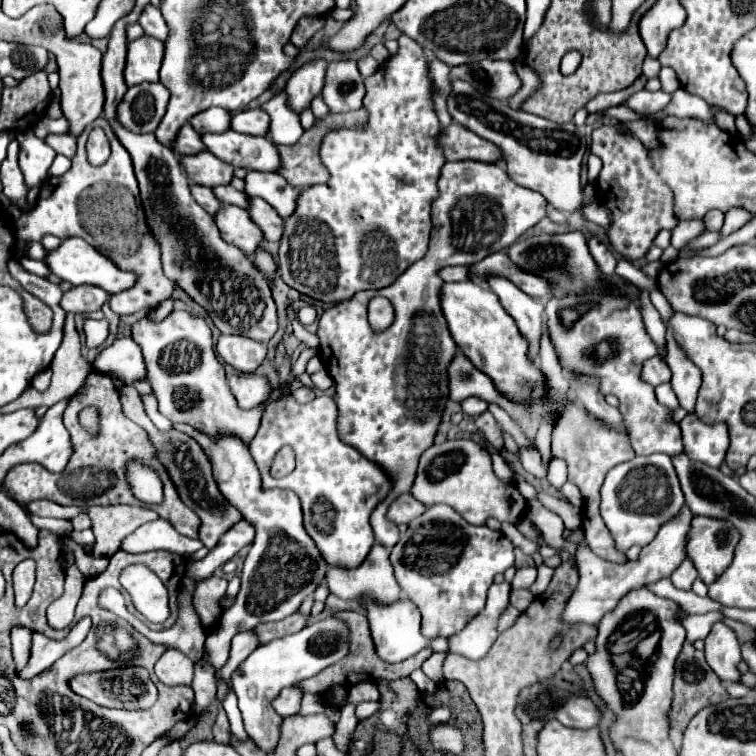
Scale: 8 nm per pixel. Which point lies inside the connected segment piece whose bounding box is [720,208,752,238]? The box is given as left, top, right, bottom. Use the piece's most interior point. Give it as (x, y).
(735, 218)

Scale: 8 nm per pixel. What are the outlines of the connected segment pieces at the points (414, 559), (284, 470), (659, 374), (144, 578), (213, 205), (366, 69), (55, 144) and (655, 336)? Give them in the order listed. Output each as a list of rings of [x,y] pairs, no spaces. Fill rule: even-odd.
[[[444,504],[430,506],[422,516],[408,524],[406,534],[390,552],[398,584],[404,592],[408,592],[412,602],[416,602],[422,614],[422,634],[428,638],[450,638],[452,632],[460,632],[470,616],[474,618],[484,608],[486,590],[492,586],[494,576],[514,566],[514,544],[506,540],[502,532],[490,530],[488,526],[472,526],[462,516],[450,514],[454,512]]]
[[[284,446],[284,448],[278,450],[278,454],[276,454],[274,462],[272,462],[270,472],[272,472],[272,474],[278,472],[278,478],[282,478],[282,476],[290,474],[292,470],[294,470],[294,452],[292,452],[290,446]]]
[[[658,356],[650,358],[648,362],[644,362],[642,366],[642,378],[644,382],[648,382],[650,386],[658,386],[664,382],[670,382],[670,368],[666,366],[666,362],[662,362]]]
[[[128,566],[128,570],[122,570],[120,584],[130,594],[134,608],[148,622],[164,622],[170,616],[166,586],[146,566]]]
[[[192,184],[192,186],[190,186],[190,192],[192,192],[194,200],[196,200],[208,214],[216,214],[216,210],[220,208],[220,202],[216,200],[216,196],[212,194],[212,190],[210,190],[208,186]]]
[[[364,56],[358,60],[358,68],[363,78],[373,75],[379,68],[379,63],[372,56]]]
[[[50,134],[48,138],[44,138],[58,154],[64,154],[66,158],[72,158],[76,152],[76,138],[68,136],[68,134]]]
[[[642,290],[640,292],[640,310],[642,310],[642,316],[644,316],[644,324],[646,324],[646,330],[650,334],[650,338],[654,340],[656,348],[660,350],[660,358],[666,360],[666,326],[658,314],[658,310],[652,306],[650,298],[648,298],[648,292]]]

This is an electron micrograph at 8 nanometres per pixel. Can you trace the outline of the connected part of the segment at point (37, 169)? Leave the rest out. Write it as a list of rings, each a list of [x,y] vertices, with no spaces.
[[[22,130],[16,134],[16,140],[20,144],[18,162],[20,170],[24,174],[24,184],[28,188],[40,186],[44,178],[48,176],[48,168],[56,156],[56,152],[40,138],[32,134],[32,130]]]

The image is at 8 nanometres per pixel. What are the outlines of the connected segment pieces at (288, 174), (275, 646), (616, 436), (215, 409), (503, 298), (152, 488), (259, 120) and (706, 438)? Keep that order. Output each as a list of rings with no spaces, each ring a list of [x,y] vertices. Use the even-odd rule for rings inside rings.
[[[354,110],[354,112],[344,112],[344,114],[328,114],[326,118],[320,118],[316,120],[316,124],[310,128],[310,130],[304,130],[300,142],[296,142],[294,146],[276,146],[276,150],[280,150],[280,170],[276,170],[276,174],[284,176],[288,184],[292,186],[300,186],[300,188],[308,188],[308,186],[314,186],[314,184],[324,184],[328,180],[328,170],[322,166],[320,162],[320,156],[318,156],[318,148],[320,148],[320,142],[326,134],[326,130],[334,128],[334,126],[356,126],[356,124],[362,124],[368,120],[368,114],[366,110]]]
[[[326,616],[320,622],[304,626],[296,634],[276,638],[268,644],[262,644],[260,648],[256,648],[232,674],[232,684],[234,684],[236,696],[238,696],[238,708],[242,712],[248,736],[262,750],[272,750],[278,742],[278,728],[282,722],[282,717],[278,716],[270,706],[270,702],[276,698],[276,694],[286,686],[312,678],[322,668],[326,668],[326,666],[338,662],[342,656],[346,656],[346,652],[348,652],[348,630],[340,620],[336,620],[332,616]]]
[[[568,406],[568,410],[562,414],[562,418],[558,420],[556,428],[554,428],[554,436],[552,436],[552,454],[556,458],[564,458],[568,464],[568,480],[572,484],[576,484],[584,496],[584,512],[582,512],[582,528],[586,532],[586,540],[592,548],[592,552],[604,560],[612,560],[612,562],[626,562],[626,556],[620,554],[614,548],[612,536],[600,516],[600,486],[608,474],[608,470],[612,470],[614,466],[618,466],[620,462],[632,460],[634,458],[634,450],[630,446],[630,438],[626,434],[614,432],[606,426],[602,426],[600,422],[596,422],[590,414],[584,412],[584,408],[578,406]]]
[[[176,310],[166,316],[162,322],[154,322],[148,316],[138,320],[132,326],[132,338],[142,348],[148,382],[158,398],[158,412],[175,423],[184,423],[206,432],[230,432],[240,436],[246,444],[258,432],[262,420],[262,406],[256,412],[246,412],[238,408],[236,398],[232,396],[224,368],[214,352],[212,330],[206,320],[192,316],[184,310]]]
[[[492,278],[488,286],[498,294],[502,308],[516,320],[520,334],[524,334],[524,338],[528,340],[528,358],[536,362],[540,354],[544,306],[532,296],[520,292],[512,282],[504,278]]]
[[[138,458],[126,462],[126,480],[132,490],[132,496],[138,498],[142,504],[154,506],[164,500],[164,488],[160,476],[148,464],[138,462]]]
[[[256,108],[256,110],[240,110],[232,114],[230,128],[236,132],[250,134],[250,136],[264,136],[268,132],[268,124],[270,124],[268,114]]]
[[[688,414],[680,422],[684,452],[698,462],[706,462],[710,466],[720,466],[724,462],[728,450],[728,428],[724,424],[704,424],[696,414]]]

